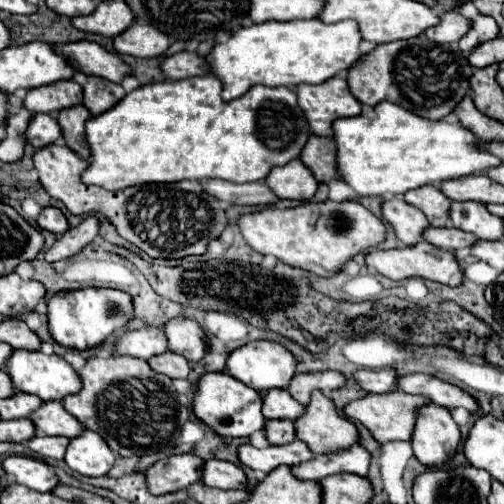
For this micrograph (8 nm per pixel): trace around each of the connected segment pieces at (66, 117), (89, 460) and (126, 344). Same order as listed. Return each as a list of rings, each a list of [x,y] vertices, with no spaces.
[[[71,106],[71,110],[61,110],[61,114],[57,114],[65,146],[69,146],[83,160],[89,158],[89,148],[85,142],[85,120],[89,116],[91,114],[85,106]]]
[[[87,430],[71,440],[65,462],[83,476],[105,476],[115,464],[115,454],[99,434]]]
[[[147,326],[147,328],[139,328],[139,330],[123,334],[117,340],[115,348],[117,348],[117,354],[127,354],[127,356],[133,356],[133,358],[149,360],[157,354],[167,352],[169,342],[165,338],[163,328]]]

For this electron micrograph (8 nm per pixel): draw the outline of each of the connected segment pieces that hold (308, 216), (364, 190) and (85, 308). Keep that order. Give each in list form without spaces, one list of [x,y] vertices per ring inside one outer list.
[[[327,200],[319,204],[305,202],[295,208],[269,206],[259,212],[241,214],[237,224],[245,242],[253,250],[271,254],[289,266],[303,268],[319,276],[333,276],[335,272],[339,272],[345,260],[349,260],[357,252],[365,254],[371,246],[377,246],[385,238],[385,226],[381,218],[371,214],[355,200]]]
[[[379,102],[373,114],[337,118],[333,122],[333,142],[337,146],[337,172],[357,196],[403,194],[423,184],[439,184],[449,178],[487,174],[499,158],[477,150],[477,138],[459,124],[425,120],[393,102]]]
[[[79,288],[57,292],[49,302],[49,330],[55,342],[75,350],[87,350],[103,344],[115,330],[127,326],[133,318],[131,294],[117,288]]]

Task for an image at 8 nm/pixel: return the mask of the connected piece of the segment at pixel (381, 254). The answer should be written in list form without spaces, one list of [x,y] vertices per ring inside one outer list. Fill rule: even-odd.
[[[425,240],[417,242],[417,246],[405,246],[405,248],[393,248],[393,250],[371,250],[365,254],[365,264],[367,264],[369,272],[383,274],[389,280],[403,280],[403,278],[419,276],[419,278],[441,282],[441,284],[457,286],[457,284],[461,284],[461,276],[463,276],[453,252],[435,248],[433,244],[429,244]]]

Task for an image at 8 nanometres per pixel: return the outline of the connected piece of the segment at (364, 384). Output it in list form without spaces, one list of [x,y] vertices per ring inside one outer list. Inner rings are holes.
[[[393,368],[385,370],[357,370],[355,380],[359,386],[373,394],[389,394],[397,390],[397,378],[399,374]]]

